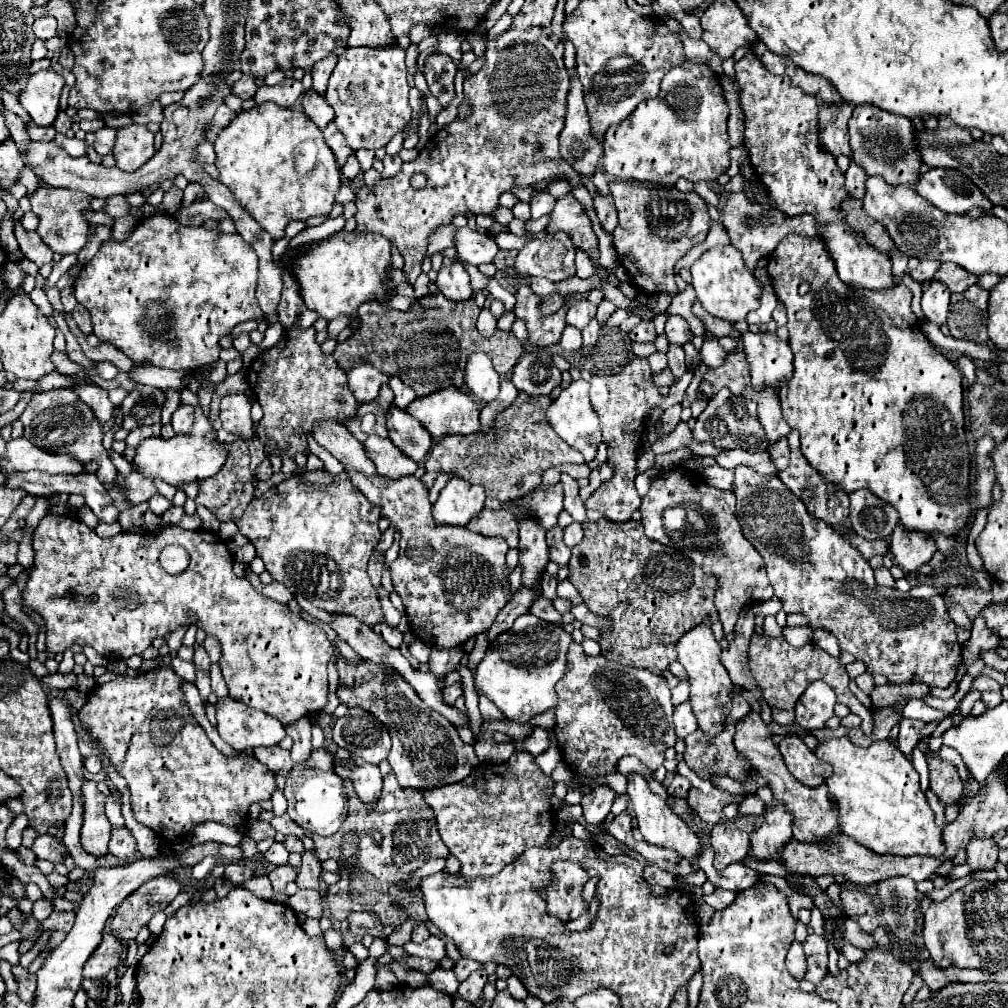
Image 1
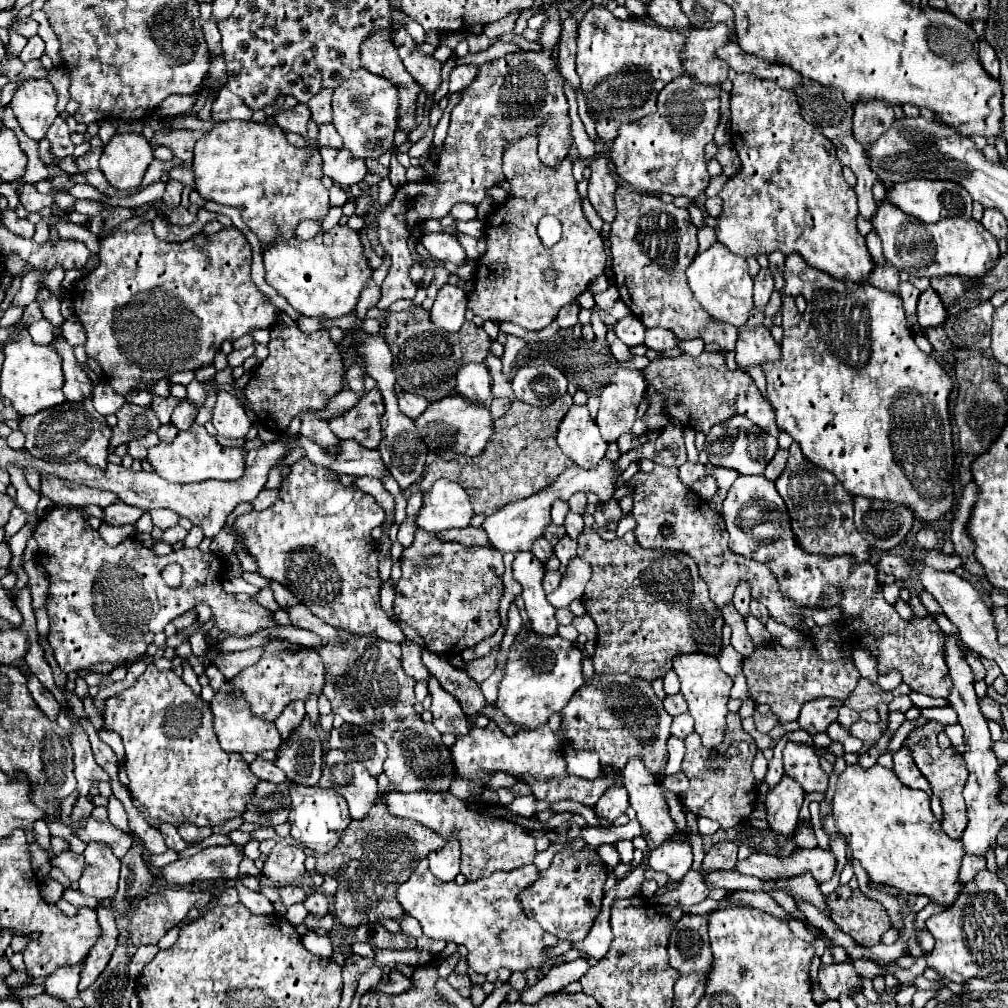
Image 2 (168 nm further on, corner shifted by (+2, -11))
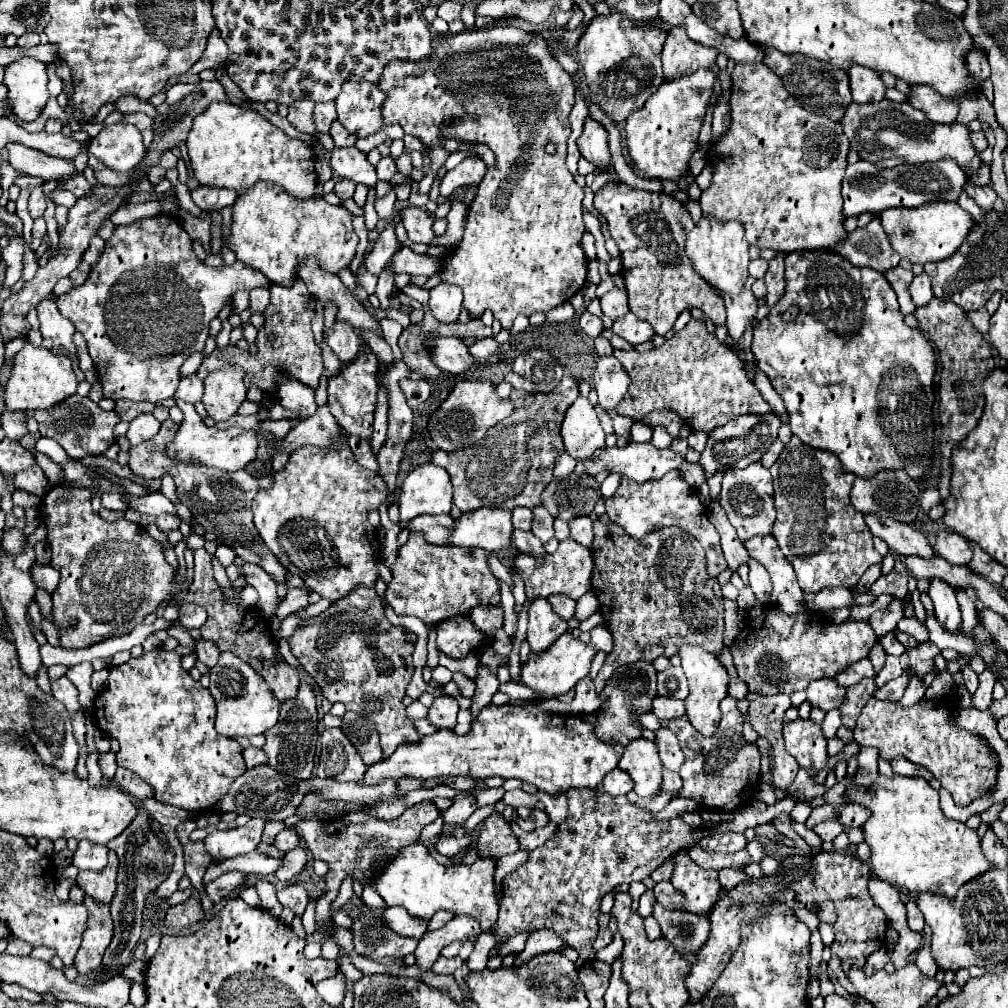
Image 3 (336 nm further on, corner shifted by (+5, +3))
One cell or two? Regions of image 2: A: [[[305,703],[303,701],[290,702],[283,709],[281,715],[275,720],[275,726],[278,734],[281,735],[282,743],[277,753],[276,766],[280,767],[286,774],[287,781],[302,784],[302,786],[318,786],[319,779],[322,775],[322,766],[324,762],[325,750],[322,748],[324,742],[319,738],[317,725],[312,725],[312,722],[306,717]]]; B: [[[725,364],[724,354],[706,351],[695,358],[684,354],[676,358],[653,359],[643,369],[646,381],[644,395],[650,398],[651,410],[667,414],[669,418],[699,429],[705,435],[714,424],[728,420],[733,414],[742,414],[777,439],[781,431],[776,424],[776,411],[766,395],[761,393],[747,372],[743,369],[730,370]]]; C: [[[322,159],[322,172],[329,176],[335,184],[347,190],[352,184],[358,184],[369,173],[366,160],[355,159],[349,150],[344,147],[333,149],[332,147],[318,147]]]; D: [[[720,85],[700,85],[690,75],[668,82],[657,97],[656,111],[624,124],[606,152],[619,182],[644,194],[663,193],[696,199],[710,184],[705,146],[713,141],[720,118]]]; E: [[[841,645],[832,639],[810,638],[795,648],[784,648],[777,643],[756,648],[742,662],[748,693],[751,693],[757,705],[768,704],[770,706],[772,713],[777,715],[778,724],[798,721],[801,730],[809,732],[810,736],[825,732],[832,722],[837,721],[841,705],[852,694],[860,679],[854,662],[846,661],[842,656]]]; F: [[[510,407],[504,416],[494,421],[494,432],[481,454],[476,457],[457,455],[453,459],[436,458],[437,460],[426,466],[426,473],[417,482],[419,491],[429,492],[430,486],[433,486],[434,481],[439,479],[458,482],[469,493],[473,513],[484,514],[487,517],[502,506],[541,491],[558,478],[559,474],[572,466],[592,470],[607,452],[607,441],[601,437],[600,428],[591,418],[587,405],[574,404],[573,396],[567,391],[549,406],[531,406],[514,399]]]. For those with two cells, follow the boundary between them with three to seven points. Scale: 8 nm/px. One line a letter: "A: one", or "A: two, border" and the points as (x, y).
A: two, border (305, 716), (289, 736), (282, 741)
B: one
C: one
D: one
E: two, border (843, 703), (831, 696), (814, 697), (800, 708), (797, 716), (798, 720)
F: two, border (573, 403), (557, 424), (555, 440), (558, 447), (575, 464)

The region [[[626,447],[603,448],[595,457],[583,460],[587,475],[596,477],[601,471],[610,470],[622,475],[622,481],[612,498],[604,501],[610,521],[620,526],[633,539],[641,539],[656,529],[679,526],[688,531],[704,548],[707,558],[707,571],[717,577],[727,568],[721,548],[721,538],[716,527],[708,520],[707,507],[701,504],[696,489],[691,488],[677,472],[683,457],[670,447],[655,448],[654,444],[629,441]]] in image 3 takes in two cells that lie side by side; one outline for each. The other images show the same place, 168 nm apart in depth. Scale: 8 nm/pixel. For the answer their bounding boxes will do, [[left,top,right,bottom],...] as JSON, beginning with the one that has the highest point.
[[583,441,683,484],[604,470,727,577]]

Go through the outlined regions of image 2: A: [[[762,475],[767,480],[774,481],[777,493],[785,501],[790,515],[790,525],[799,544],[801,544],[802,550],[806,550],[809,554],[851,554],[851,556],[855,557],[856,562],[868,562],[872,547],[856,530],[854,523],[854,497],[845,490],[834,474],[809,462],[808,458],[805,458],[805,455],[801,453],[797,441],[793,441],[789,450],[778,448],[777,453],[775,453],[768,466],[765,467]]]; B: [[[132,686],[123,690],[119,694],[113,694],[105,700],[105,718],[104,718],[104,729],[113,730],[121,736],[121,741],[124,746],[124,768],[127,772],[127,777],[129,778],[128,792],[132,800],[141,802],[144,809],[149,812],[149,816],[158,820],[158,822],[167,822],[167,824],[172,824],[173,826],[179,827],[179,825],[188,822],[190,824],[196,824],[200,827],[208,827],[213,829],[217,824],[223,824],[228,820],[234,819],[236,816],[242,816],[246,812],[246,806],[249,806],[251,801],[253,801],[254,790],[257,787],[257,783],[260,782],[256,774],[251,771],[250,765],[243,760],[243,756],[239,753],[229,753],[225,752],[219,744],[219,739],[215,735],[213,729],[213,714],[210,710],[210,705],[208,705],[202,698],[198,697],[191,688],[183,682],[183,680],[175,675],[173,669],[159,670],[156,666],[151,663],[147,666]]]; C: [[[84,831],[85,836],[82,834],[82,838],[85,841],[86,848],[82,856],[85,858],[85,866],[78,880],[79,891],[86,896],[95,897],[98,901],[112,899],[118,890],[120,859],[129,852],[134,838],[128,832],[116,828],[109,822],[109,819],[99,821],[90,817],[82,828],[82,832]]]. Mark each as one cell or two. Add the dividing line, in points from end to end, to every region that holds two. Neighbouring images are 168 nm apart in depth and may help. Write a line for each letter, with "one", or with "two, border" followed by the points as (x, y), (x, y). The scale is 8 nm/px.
A: two, border (788, 450), (786, 463), (779, 475), (773, 480)
B: one
C: two, border (85, 843), (89, 840), (102, 842), (119, 859)

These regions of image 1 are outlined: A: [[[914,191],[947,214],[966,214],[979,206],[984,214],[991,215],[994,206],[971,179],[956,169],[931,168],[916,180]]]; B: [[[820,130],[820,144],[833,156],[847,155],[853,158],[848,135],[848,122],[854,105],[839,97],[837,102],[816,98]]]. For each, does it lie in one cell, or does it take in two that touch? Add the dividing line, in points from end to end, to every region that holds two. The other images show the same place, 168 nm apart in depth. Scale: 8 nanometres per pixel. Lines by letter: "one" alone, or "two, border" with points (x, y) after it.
A: one
B: one

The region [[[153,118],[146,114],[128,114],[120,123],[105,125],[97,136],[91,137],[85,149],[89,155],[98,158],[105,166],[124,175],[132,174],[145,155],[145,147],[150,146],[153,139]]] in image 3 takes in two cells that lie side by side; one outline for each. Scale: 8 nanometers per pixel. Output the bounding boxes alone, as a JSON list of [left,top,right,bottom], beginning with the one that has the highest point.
[[120,114,153,147],[85,123,145,175]]

